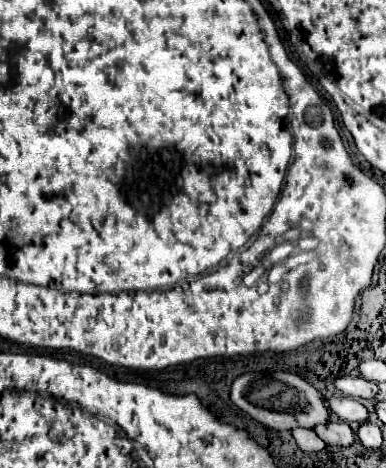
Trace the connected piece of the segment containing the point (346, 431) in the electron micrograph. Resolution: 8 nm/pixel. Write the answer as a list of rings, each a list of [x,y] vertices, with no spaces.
[[[327,422],[317,426],[315,432],[329,446],[351,446],[355,442],[355,432],[347,422]]]

